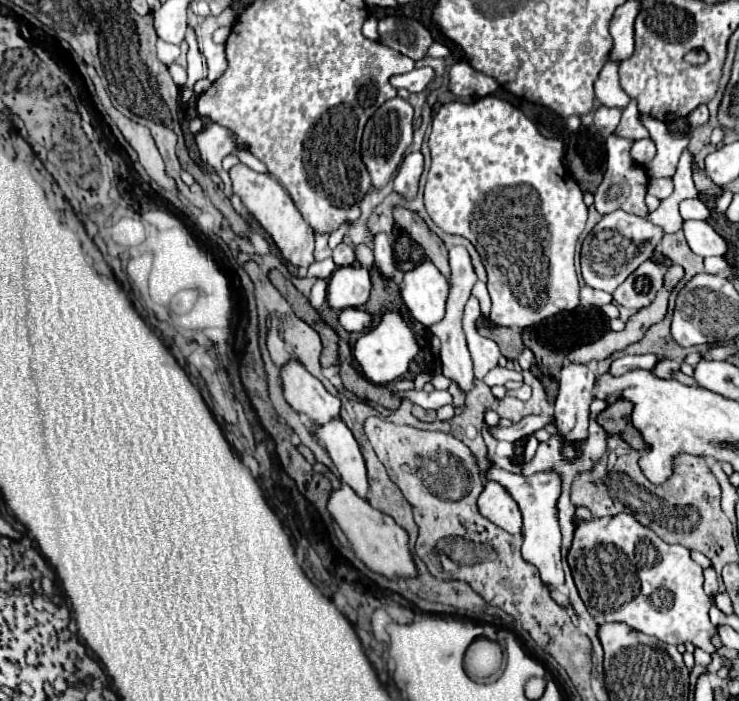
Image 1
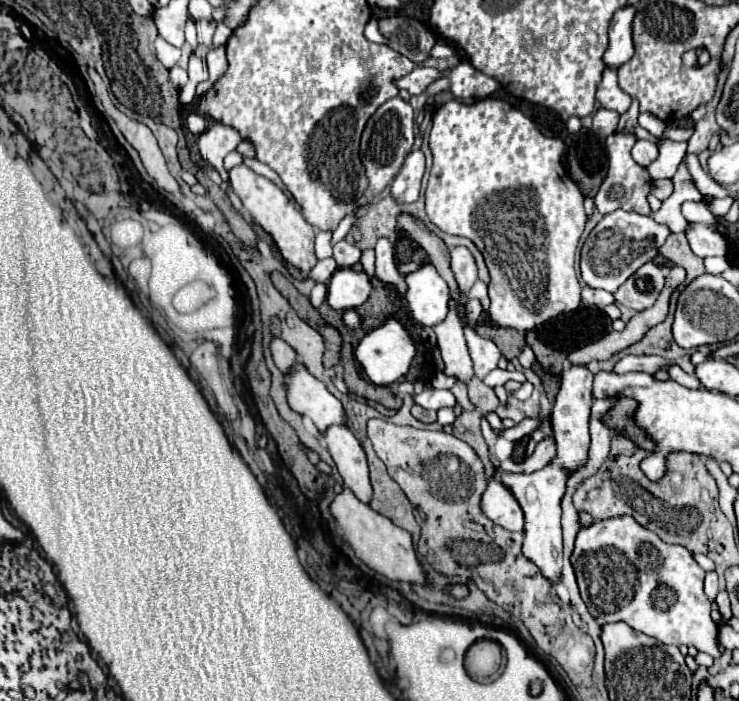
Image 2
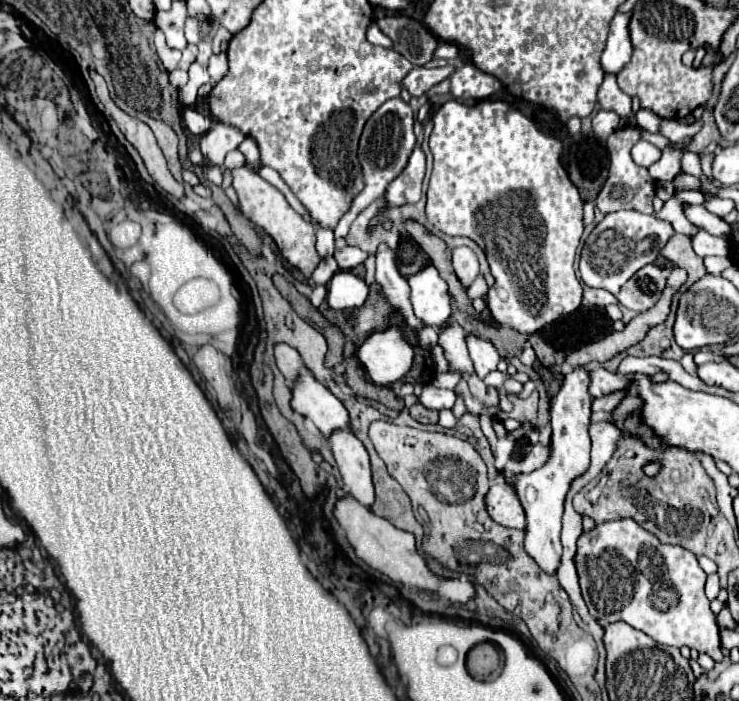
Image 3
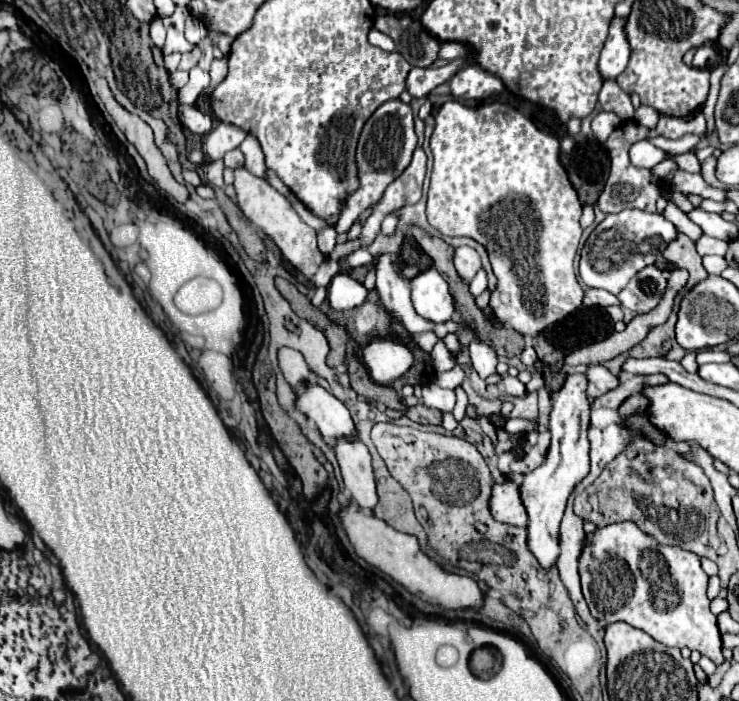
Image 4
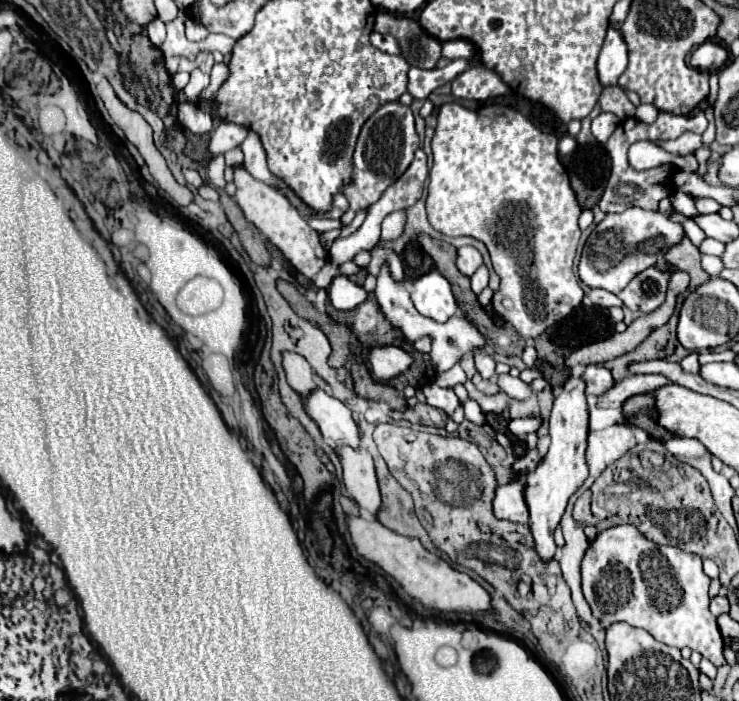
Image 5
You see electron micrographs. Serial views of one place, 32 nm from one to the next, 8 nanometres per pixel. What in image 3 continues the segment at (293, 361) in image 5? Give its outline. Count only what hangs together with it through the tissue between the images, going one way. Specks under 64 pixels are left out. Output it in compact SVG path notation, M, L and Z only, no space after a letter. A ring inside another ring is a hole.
M276 344L274 358L278 370L284 374L286 380L294 380L300 374L300 370L304 370L304 362L300 360L300 354L292 350L288 344Z

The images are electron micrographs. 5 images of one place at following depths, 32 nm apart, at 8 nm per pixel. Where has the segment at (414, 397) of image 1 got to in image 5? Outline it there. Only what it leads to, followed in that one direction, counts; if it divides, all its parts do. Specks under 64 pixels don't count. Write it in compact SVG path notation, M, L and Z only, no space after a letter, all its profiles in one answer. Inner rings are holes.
M426 384L422 388L422 394L426 398L426 404L434 406L434 408L440 408L444 410L446 414L452 414L454 408L460 404L454 390L446 390L446 388L440 388L438 384Z

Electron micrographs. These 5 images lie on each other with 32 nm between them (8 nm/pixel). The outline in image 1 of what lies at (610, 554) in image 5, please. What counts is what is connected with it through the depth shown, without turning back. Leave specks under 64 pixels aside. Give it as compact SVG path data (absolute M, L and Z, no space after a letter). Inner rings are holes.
M616 514L604 518L576 518L576 530L572 538L572 546L568 550L568 566L572 570L574 584L588 612L596 618L596 622L624 622L638 632L656 636L666 644L684 644L692 642L696 648L714 654L716 648L710 644L716 626L708 618L710 600L702 588L704 576L702 568L690 558L690 552L680 544L666 544L658 538L654 530L642 526L632 514Z

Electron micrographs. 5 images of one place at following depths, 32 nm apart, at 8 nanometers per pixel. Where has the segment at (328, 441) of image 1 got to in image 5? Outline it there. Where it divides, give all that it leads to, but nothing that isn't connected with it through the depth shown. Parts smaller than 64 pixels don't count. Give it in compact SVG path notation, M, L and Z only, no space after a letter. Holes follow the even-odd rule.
M340 446L336 448L336 454L342 464L344 474L344 486L350 494L350 498L364 510L376 516L380 508L380 492L378 492L378 480L374 474L372 456L364 446L352 448L352 446Z

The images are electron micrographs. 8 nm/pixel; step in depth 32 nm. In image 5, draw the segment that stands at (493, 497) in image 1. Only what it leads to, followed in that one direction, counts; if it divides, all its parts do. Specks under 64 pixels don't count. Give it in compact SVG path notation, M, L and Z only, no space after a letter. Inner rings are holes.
M516 480L496 488L492 510L498 520L508 520L514 524L528 524L528 508L524 504L522 490L524 490L524 484Z

